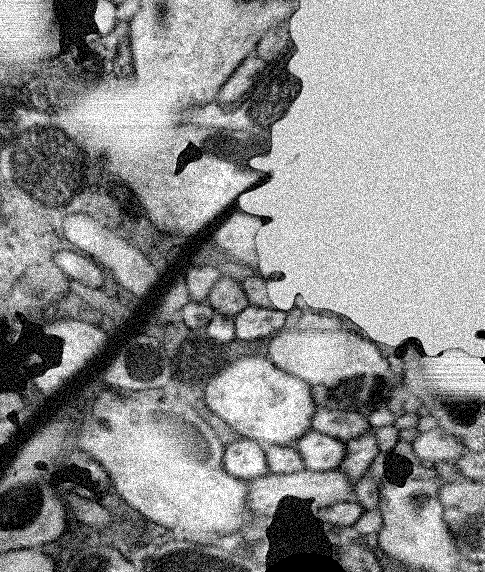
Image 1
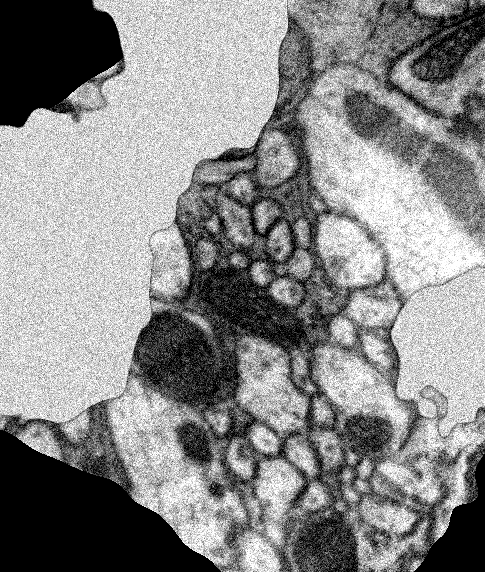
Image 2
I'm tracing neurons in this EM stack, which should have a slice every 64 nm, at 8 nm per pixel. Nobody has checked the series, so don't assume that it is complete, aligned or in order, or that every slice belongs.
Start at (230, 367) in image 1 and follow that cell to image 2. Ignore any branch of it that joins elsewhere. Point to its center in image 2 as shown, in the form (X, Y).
(265, 392)

